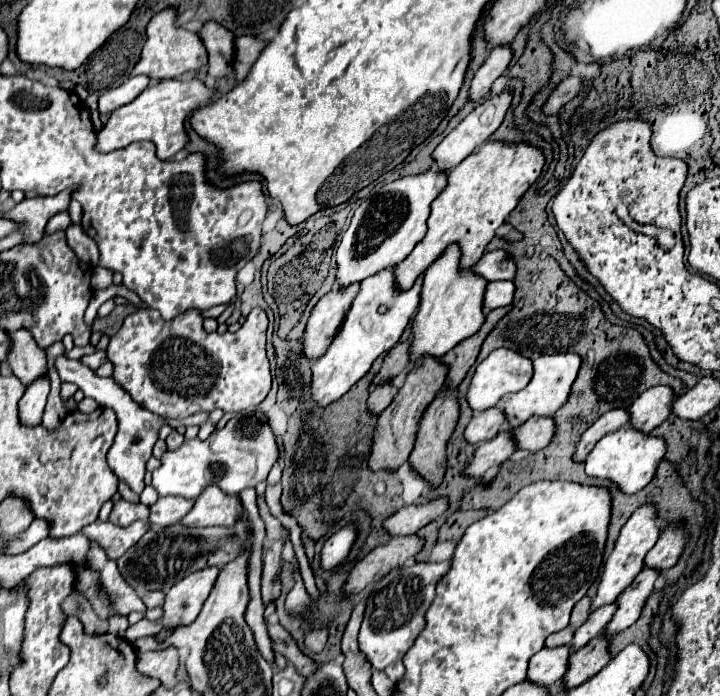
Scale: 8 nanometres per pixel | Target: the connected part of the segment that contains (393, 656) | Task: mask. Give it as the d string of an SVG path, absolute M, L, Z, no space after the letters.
M451 560L447 562L415 562L409 568L395 568L383 576L373 596L367 602L365 618L359 632L359 648L369 658L375 670L385 670L389 664L403 660L415 638L423 630L425 612L435 598L437 582L449 572Z

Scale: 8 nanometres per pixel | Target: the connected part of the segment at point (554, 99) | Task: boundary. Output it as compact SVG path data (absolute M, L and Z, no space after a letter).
M573 76L573 78L563 80L563 82L555 88L555 92L549 96L549 100L547 100L547 104L543 106L543 110L545 110L547 114L557 114L563 104L567 104L569 100L573 100L573 98L581 92L583 82L585 82L583 76Z

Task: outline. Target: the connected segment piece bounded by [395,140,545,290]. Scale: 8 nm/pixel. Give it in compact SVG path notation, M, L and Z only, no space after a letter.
M503 140L483 142L471 156L467 156L467 160L463 160L463 164L459 164L459 168L453 168L449 172L447 188L431 204L429 230L425 238L395 268L397 286L401 290L411 288L415 278L425 268L429 268L429 264L451 242L459 242L463 250L463 268L475 264L485 252L485 246L495 236L497 228L507 220L511 210L515 210L515 206L529 190L529 186L539 178L543 166L545 166L545 156L539 146L527 142L509 144Z

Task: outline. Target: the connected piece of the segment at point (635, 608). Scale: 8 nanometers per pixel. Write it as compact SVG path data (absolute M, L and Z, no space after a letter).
M643 568L643 572L639 572L639 576L633 580L633 584L619 596L619 600L617 600L619 610L615 612L613 620L605 628L605 632L609 636L629 628L633 622L637 622L647 598L655 590L655 580L659 578L659 574L661 572L645 572L645 568Z

